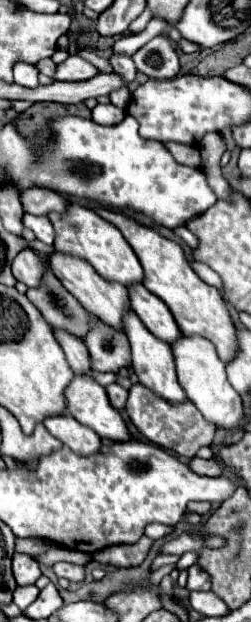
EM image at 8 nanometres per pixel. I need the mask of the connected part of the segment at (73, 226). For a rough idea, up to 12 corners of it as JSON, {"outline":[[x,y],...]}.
{"outline":[[71,202],[49,214],[57,252],[103,278],[143,280],[133,248],[113,224]]}

